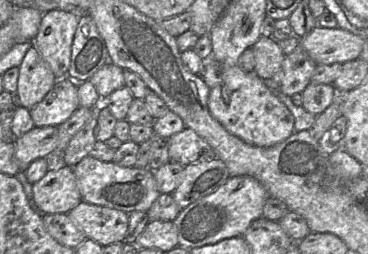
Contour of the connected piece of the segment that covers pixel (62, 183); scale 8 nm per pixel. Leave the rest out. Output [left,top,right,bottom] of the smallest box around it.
[32,167,82,214]

